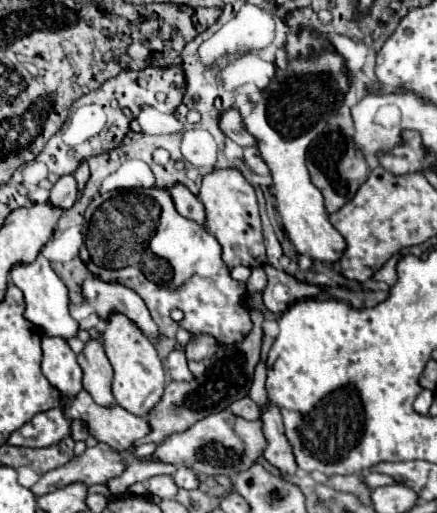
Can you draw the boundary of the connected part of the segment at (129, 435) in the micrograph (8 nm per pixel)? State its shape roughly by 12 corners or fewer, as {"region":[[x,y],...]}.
{"region":[[84,389],[64,403],[98,441],[132,449],[150,427],[120,405],[102,407]]}

